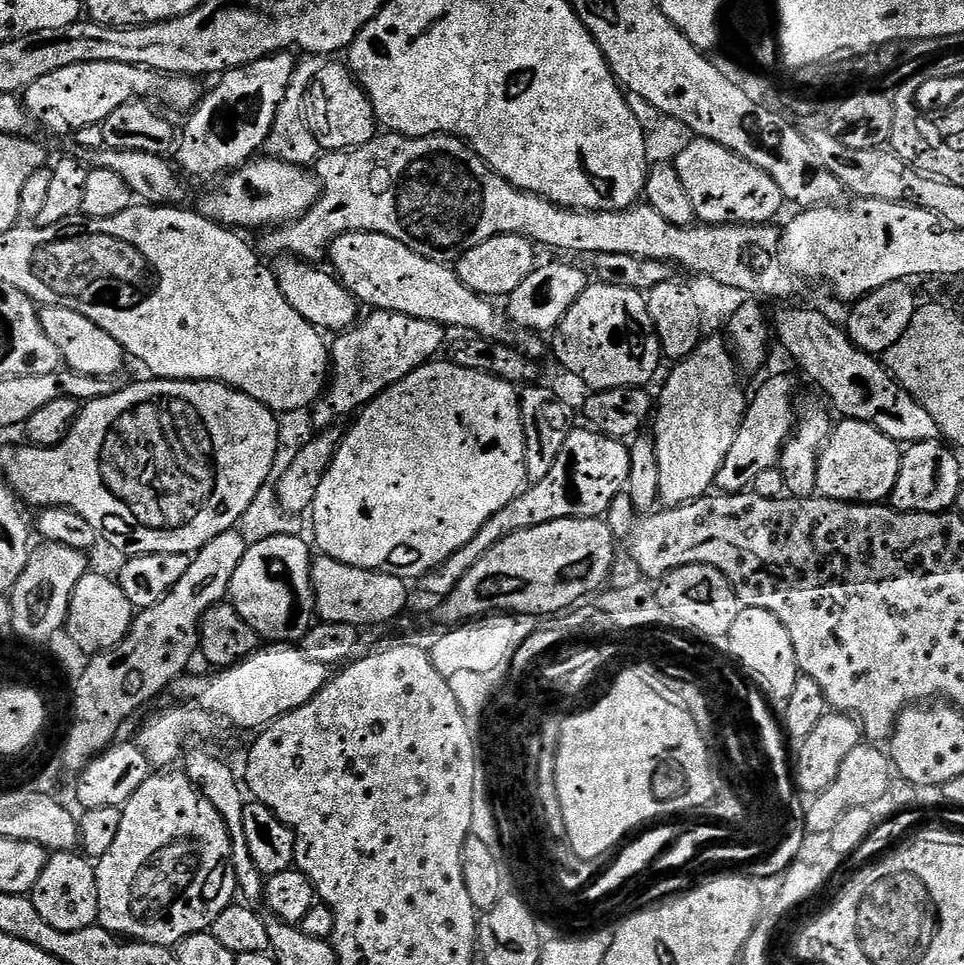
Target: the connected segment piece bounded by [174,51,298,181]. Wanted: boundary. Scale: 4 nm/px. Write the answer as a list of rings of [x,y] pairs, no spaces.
[[[291,51],[273,52],[253,64],[232,68],[215,81],[217,84],[209,92],[207,89],[203,93],[200,103],[187,117],[188,125],[182,128],[174,152],[175,163],[185,177],[215,181],[235,172],[263,149],[278,106],[296,74],[298,60],[292,55]]]

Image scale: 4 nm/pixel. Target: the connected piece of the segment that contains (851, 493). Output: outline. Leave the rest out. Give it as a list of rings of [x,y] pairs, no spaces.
[[[841,419],[833,427],[830,438],[820,451],[816,491],[825,500],[861,504],[879,504],[887,501],[894,490],[894,482],[898,482],[901,455],[901,445],[886,434],[882,434],[882,430],[866,422]]]

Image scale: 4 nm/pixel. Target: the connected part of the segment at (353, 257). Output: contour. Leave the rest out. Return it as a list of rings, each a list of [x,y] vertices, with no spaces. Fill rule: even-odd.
[[[347,232],[342,234],[332,244],[330,249],[331,267],[341,284],[356,297],[361,305],[369,304],[367,307],[382,312],[401,312],[410,314],[410,318],[429,320],[435,324],[442,324],[449,329],[469,328],[469,333],[484,336],[487,340],[509,339],[508,335],[514,332],[513,325],[507,315],[495,308],[491,299],[485,298],[471,292],[465,284],[460,281],[455,267],[447,264],[439,264],[436,260],[422,258],[422,254],[414,254],[410,246],[402,246],[394,238],[377,232]]]

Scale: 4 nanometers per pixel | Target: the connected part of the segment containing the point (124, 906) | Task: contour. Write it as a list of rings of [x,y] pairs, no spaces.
[[[180,770],[149,775],[148,780],[134,790],[132,797],[124,803],[122,827],[114,837],[114,846],[95,861],[94,867],[98,882],[96,918],[99,927],[136,942],[175,946],[185,936],[207,932],[218,914],[231,906],[238,896],[232,839],[226,822],[222,822],[222,814],[206,802],[196,785]]]

